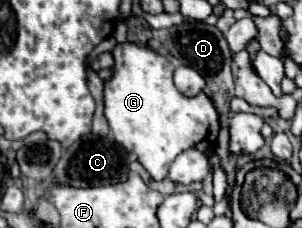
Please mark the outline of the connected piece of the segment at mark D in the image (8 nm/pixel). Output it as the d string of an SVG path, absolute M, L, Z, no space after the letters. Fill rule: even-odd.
M184 23L180 25L170 37L168 37L168 49L174 57L182 59L184 65L190 65L192 69L196 69L198 73L202 73L202 77L206 79L206 87L204 93L212 99L212 103L216 105L216 111L220 115L220 133L218 133L218 145L216 145L216 155L220 159L220 167L226 173L228 179L228 187L226 187L226 199L230 201L232 197L232 189L234 189L234 181L236 181L236 159L238 155L230 153L228 143L230 143L230 123L228 123L228 113L230 113L230 99L234 97L234 75L232 75L232 53L228 49L228 43L224 39L224 35L210 25L202 25L202 23Z

